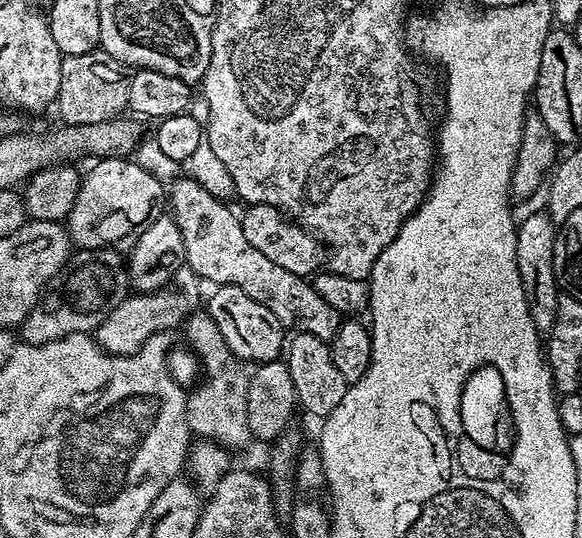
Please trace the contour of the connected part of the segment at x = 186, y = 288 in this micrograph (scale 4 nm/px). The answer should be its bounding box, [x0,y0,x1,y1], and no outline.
[95,265,203,355]

